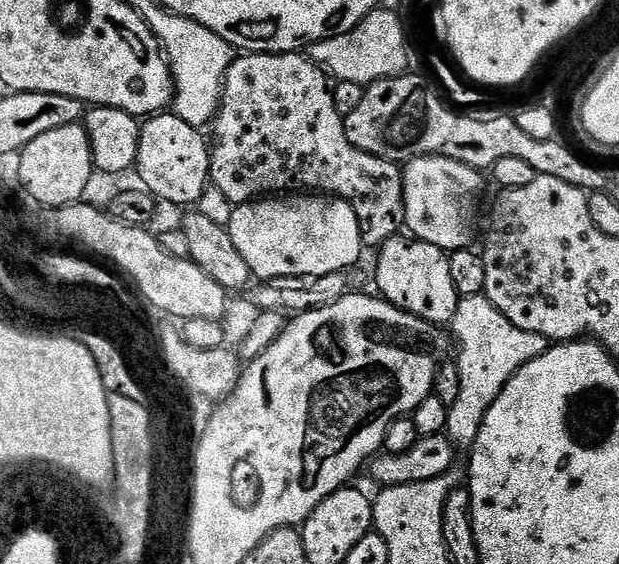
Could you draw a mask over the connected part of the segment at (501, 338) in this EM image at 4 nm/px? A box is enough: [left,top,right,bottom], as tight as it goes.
[447,293,551,447]

